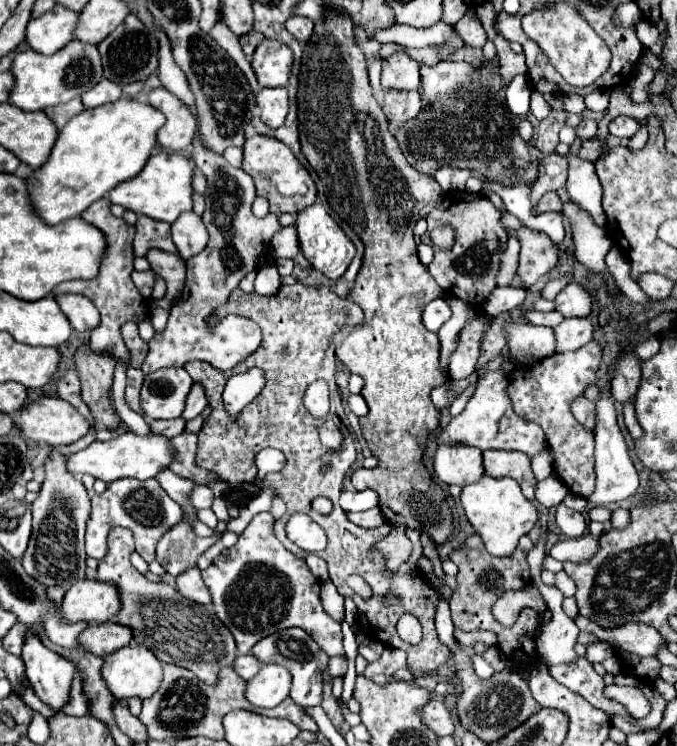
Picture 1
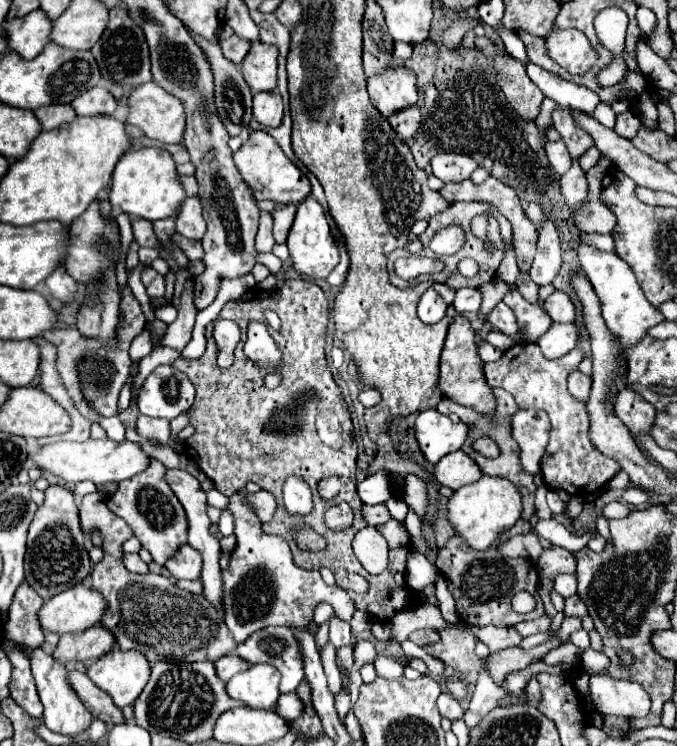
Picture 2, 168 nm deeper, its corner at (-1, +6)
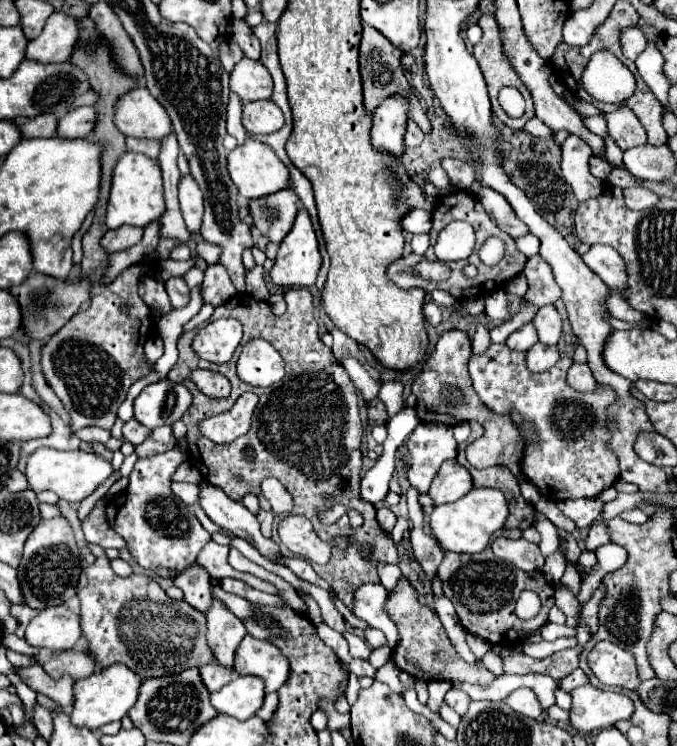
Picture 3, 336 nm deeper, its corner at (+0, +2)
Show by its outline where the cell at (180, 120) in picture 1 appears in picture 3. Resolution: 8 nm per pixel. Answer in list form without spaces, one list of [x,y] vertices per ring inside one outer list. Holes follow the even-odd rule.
[[[133,88],[115,104],[115,126],[125,136],[161,140],[173,132],[173,124],[165,108],[147,92],[147,88]]]

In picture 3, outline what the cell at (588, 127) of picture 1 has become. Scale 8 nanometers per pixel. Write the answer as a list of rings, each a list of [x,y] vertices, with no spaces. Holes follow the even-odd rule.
[[[569,136],[561,148],[563,148],[561,160],[563,178],[573,188],[575,198],[583,202],[601,196],[605,184],[589,174],[589,158],[593,156],[591,146],[585,140],[579,140],[579,136]]]

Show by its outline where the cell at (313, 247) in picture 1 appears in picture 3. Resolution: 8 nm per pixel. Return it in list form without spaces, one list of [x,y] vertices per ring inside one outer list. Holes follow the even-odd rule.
[[[299,210],[291,232],[279,244],[277,258],[269,272],[269,278],[275,286],[281,288],[309,288],[317,280],[319,266],[321,256],[317,248],[317,236],[311,226],[311,218],[307,210]]]

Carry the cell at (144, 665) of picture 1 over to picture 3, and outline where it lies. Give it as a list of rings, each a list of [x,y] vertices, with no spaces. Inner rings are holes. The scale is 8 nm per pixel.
[[[113,664],[111,668],[99,670],[95,674],[91,674],[89,678],[75,682],[75,686],[73,686],[75,700],[73,700],[73,710],[69,714],[71,722],[79,728],[97,730],[103,724],[121,720],[129,712],[129,708],[135,704],[139,686],[141,686],[141,678],[135,672],[131,672],[125,664]]]

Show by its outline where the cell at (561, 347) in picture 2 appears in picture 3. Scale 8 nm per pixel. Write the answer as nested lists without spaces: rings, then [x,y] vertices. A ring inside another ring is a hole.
[[[537,342],[533,348],[527,350],[525,354],[525,364],[531,372],[547,372],[557,360],[559,360],[559,350],[555,346],[545,346]]]

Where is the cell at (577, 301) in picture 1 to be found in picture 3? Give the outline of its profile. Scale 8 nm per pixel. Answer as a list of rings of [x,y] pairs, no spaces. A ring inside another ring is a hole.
[[[543,306],[541,310],[537,310],[531,324],[537,330],[539,342],[543,342],[547,346],[557,344],[557,340],[561,336],[561,316],[559,316],[555,306]]]

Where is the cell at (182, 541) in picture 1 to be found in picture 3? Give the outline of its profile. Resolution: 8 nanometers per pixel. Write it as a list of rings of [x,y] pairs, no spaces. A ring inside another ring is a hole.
[[[193,564],[187,570],[179,572],[173,578],[173,584],[183,590],[183,600],[187,604],[191,604],[195,610],[205,614],[207,608],[211,608],[211,602],[213,602],[211,592],[209,592],[209,588],[211,588],[209,580],[211,580],[209,574],[201,566]]]

